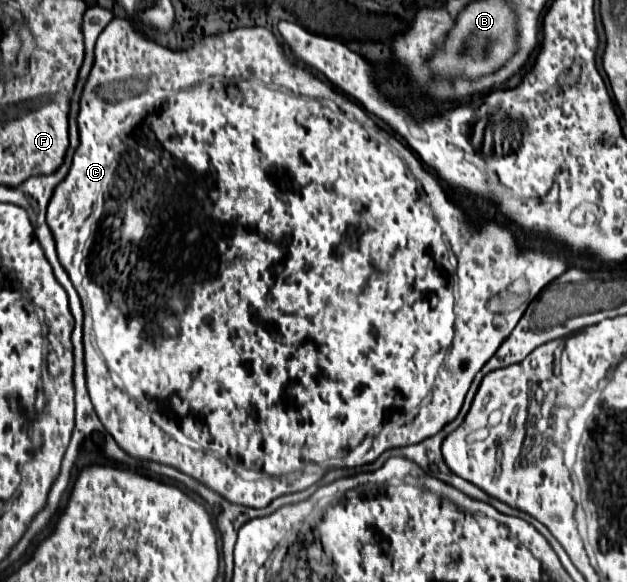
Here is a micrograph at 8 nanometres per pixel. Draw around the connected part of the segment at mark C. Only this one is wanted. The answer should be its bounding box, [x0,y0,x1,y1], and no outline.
[47,18,567,508]

